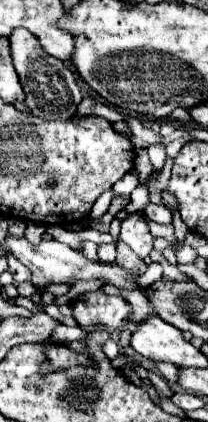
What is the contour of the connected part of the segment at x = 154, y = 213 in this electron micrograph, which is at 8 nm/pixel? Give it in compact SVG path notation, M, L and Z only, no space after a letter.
M148 203L146 205L146 217L156 221L156 223L164 223L164 225L170 225L172 223L172 213L168 207L164 205L154 205L154 203Z

